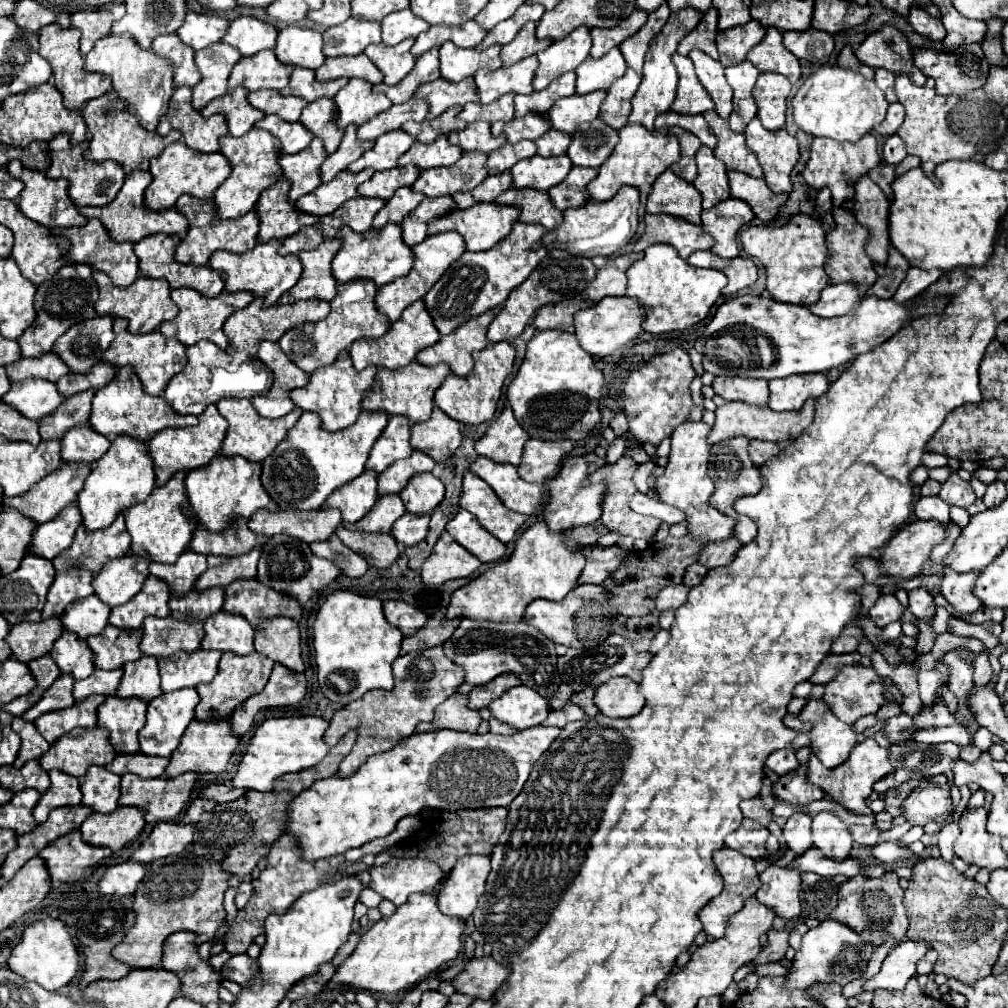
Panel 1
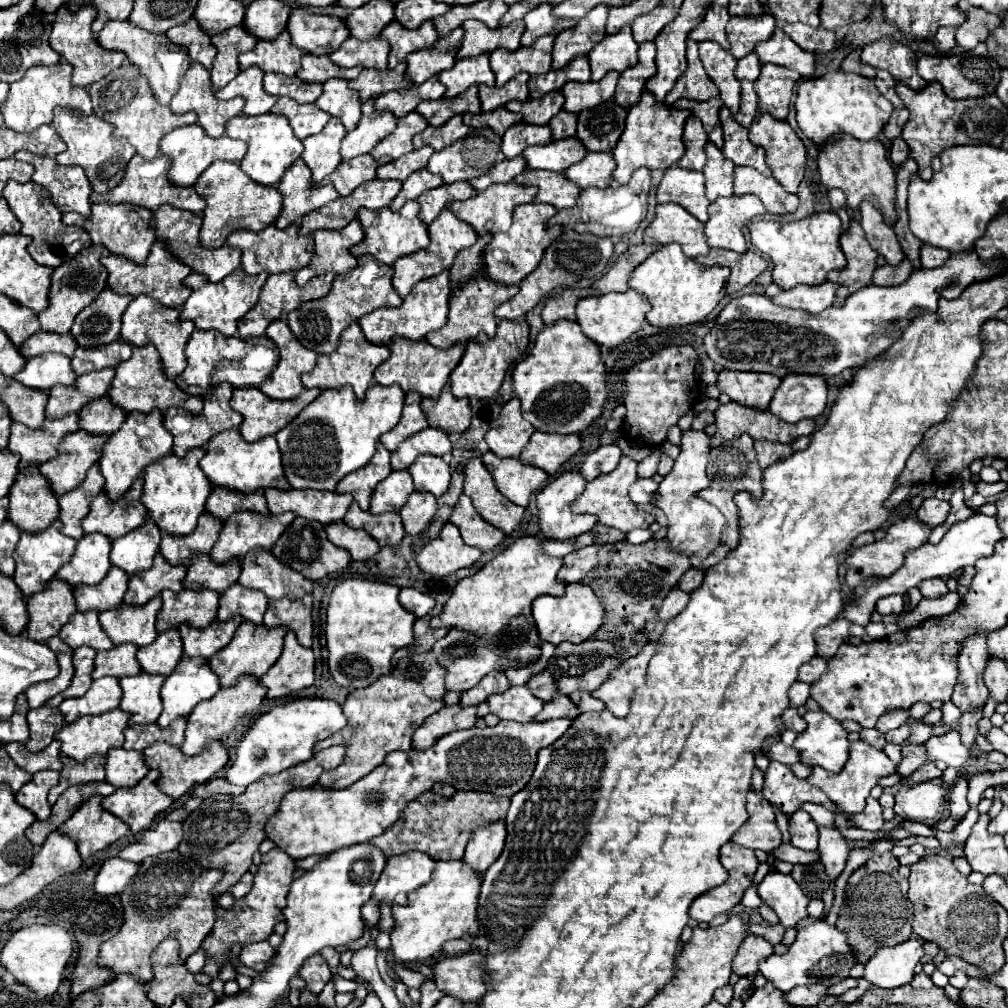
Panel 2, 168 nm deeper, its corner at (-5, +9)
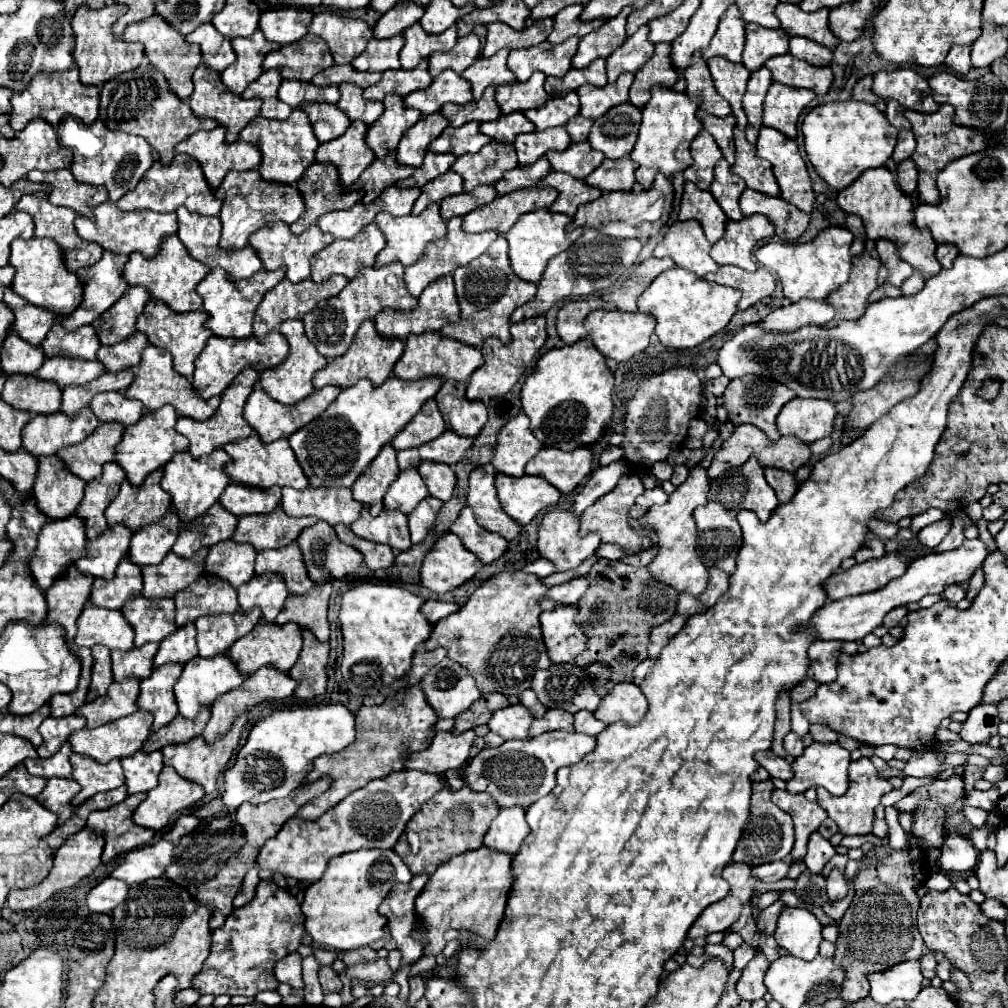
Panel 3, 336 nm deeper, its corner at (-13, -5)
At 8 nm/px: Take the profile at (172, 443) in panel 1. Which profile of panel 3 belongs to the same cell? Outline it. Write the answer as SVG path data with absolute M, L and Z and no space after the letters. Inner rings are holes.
M247 368L240 372L236 377L236 380L232 382L232 386L228 386L228 390L224 390L222 394L222 402L216 410L216 414L206 420L206 422L196 422L192 418L178 418L176 422L176 430L180 434L184 434L188 440L190 440L190 448L188 452L192 454L192 458L198 458L202 454L210 454L214 452L216 448L222 448L224 444L230 444L230 442L236 442L236 440L242 440L242 438L248 438L252 434L252 428L248 426L248 422L242 418L242 410L244 410L244 404L246 404L246 398L250 396L252 388L256 386L256 382L260 380L260 374L252 368Z

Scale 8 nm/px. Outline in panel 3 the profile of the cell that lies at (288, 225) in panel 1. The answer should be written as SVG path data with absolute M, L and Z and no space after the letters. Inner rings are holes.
M314 162L304 176L298 180L298 190L306 204L306 214L298 222L290 224L290 230L298 236L302 234L314 220L318 220L322 214L330 210L344 210L354 206L362 196L360 190L344 190L338 184L336 168L330 164L318 164ZM332 194L344 194L340 198L334 198Z

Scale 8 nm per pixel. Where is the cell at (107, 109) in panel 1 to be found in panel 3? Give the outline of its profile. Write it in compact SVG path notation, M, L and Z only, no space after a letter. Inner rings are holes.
M142 62L136 70L120 74L100 88L100 116L110 130L122 130L146 138L154 152L160 156L162 166L170 166L174 160L174 146L198 130L214 130L218 124L212 118L196 118L188 104L180 102L168 88L166 78L152 70L148 62Z

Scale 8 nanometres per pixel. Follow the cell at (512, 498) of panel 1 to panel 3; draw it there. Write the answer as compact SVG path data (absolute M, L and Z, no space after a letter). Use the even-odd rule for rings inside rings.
M498 472L496 490L504 512L522 526L532 522L540 510L554 506L560 500L560 492L540 476L512 478Z

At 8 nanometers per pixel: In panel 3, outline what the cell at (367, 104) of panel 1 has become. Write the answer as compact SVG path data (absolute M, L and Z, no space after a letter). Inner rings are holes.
M424 60L414 70L386 70L378 84L364 90L364 98L380 102L386 94L406 96L410 92L428 88L430 82L432 78L428 76L428 62Z

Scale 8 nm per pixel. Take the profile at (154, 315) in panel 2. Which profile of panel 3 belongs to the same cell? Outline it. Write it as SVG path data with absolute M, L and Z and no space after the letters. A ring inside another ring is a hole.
M150 300L144 308L144 312L138 316L138 322L136 322L136 330L138 332L144 332L148 336L148 342L152 346L158 346L158 330L166 330L170 334L170 344L168 344L168 352L172 354L174 358L174 370L182 376L186 376L188 380L192 378L192 372L194 372L194 360L198 358L198 354L202 352L202 348L206 346L208 338L212 336L212 332L204 326L206 322L206 312L198 310L198 312L186 312L186 314L176 314L172 312L164 302L158 302L158 300Z

